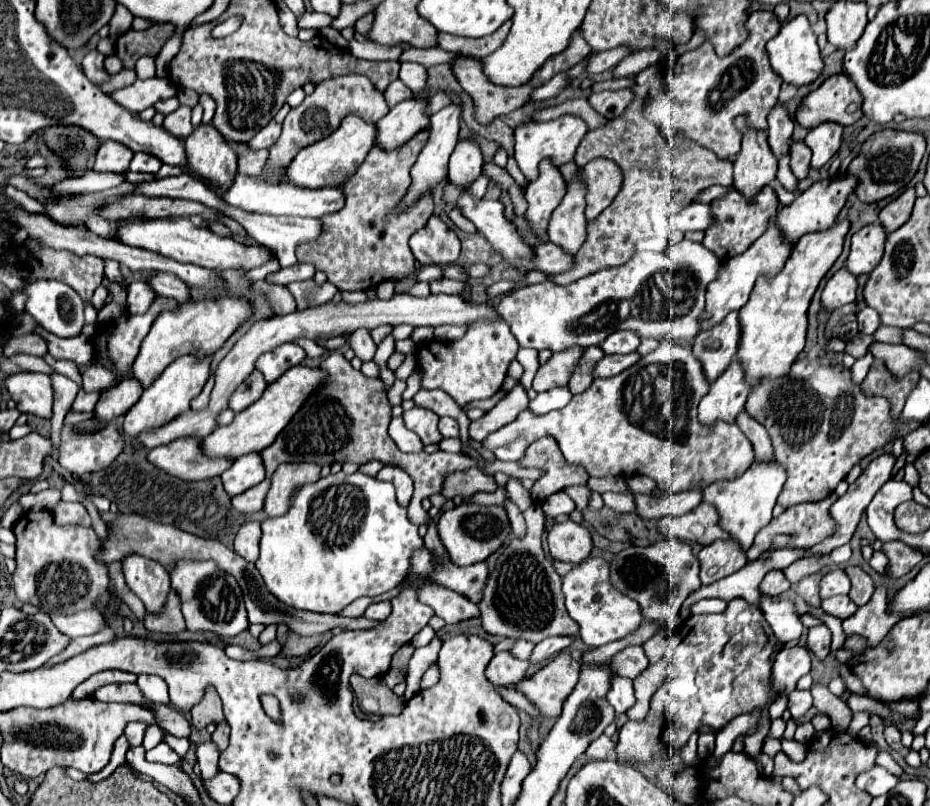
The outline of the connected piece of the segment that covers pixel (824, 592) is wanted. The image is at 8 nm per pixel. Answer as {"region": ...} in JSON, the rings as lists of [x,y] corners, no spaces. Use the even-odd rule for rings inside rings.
{"region":[[[844,570],[828,572],[820,582],[820,598],[830,598],[836,594],[848,594],[850,592],[850,580]]]}

